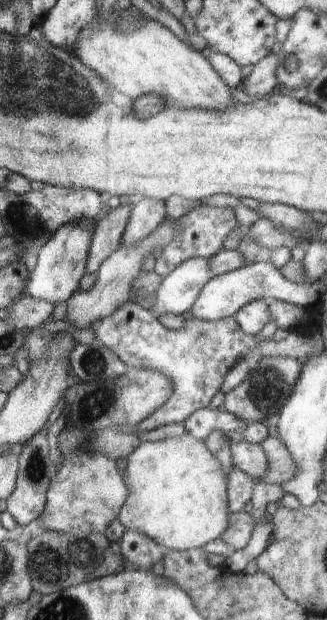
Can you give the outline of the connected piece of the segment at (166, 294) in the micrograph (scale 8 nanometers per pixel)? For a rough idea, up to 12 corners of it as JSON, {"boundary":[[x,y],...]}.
{"boundary":[[194,257],[163,277],[148,307],[160,315],[190,310],[215,275]]}

